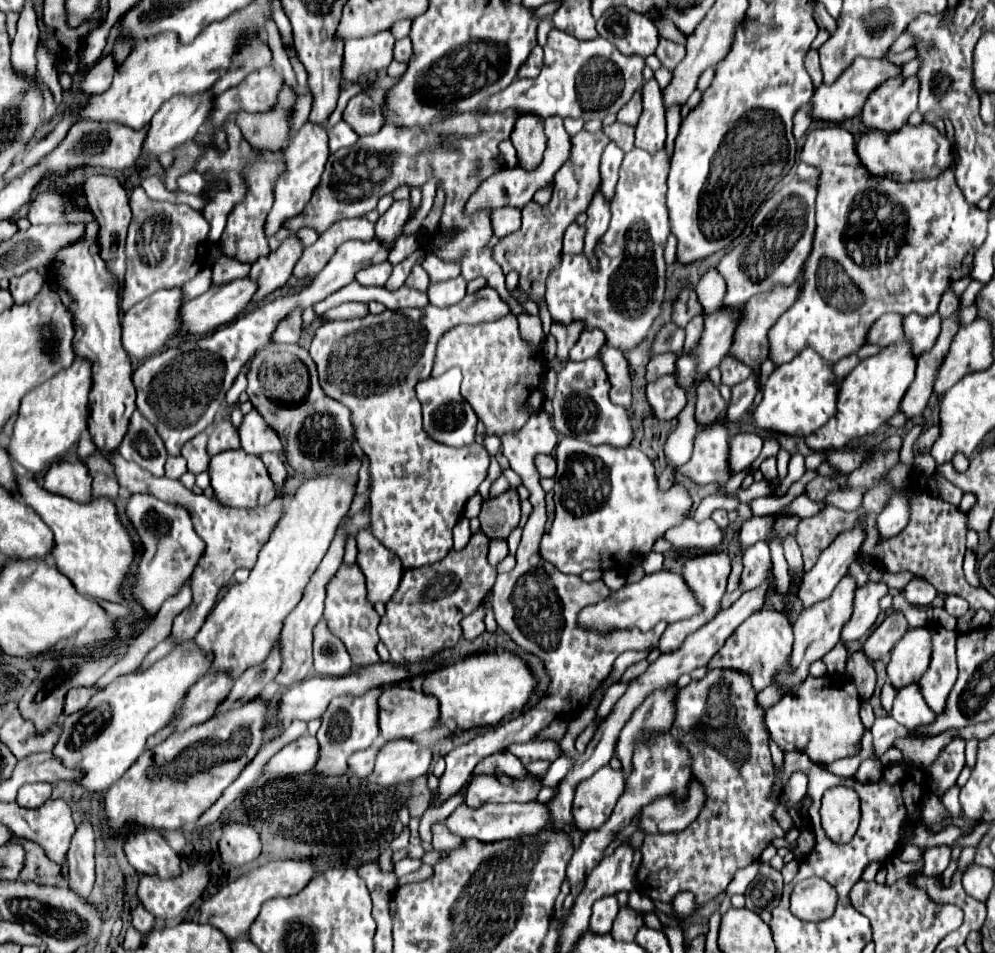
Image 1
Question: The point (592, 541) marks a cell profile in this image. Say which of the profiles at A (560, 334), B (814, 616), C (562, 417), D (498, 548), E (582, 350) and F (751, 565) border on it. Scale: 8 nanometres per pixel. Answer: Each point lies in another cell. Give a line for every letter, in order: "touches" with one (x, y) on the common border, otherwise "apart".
A: apart
B: apart
C: touches (592, 443)
D: apart
E: apart
F: apart

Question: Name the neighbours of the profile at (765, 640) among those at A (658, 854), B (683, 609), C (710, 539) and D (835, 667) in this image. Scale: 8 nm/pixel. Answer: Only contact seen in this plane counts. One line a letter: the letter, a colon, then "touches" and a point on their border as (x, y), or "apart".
A: touches (745, 673)
B: apart
C: apart
D: apart

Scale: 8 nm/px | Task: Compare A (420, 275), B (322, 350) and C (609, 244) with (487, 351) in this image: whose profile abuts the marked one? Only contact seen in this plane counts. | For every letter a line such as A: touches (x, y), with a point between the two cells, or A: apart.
A: apart
B: touches (458, 325)
C: apart

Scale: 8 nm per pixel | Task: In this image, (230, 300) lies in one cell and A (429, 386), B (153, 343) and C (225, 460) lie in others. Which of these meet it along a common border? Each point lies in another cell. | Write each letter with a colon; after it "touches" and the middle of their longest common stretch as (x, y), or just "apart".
A: apart
B: touches (180, 318)
C: apart

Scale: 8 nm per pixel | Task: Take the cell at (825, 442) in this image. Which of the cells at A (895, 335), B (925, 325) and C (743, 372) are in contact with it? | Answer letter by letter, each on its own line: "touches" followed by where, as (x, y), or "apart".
A: touches (893, 343)
B: touches (911, 347)
C: apart

